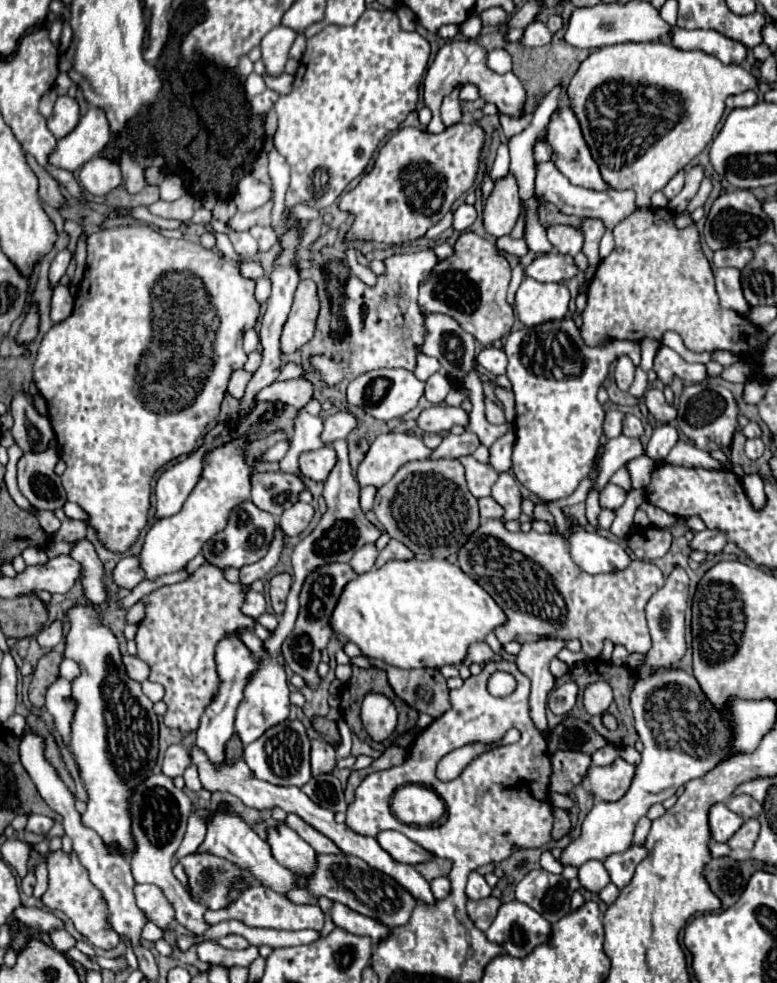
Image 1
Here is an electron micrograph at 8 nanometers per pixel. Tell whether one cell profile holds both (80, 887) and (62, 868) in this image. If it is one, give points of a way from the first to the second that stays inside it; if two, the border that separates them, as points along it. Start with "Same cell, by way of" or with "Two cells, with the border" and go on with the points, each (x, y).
Same cell, by way of (72, 880)

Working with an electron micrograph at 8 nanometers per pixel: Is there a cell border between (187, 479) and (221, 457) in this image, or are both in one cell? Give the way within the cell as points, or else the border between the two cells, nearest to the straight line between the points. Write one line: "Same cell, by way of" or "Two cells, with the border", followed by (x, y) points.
Two cells, with the border (157, 520), (172, 517), (181, 511), (201, 476), (205, 454)

